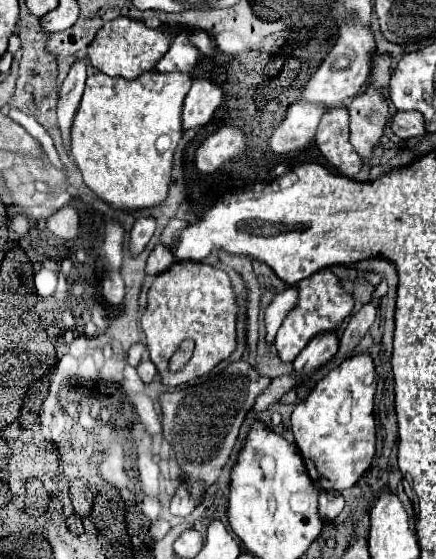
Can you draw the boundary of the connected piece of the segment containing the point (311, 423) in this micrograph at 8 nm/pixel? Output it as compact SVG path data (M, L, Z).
M359 352L329 370L315 384L309 396L295 406L291 414L295 444L305 460L305 468L313 484L319 490L341 492L351 488L369 468L377 446L373 418L375 392L377 372L373 358L367 352Z

